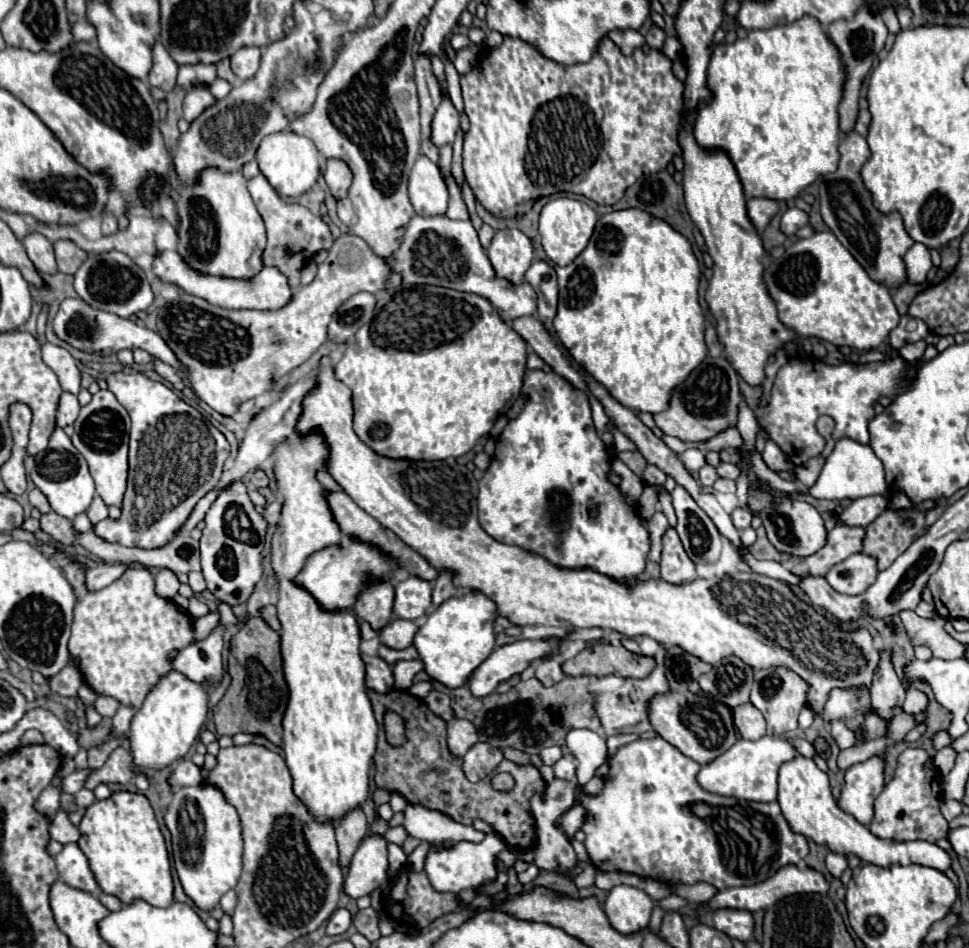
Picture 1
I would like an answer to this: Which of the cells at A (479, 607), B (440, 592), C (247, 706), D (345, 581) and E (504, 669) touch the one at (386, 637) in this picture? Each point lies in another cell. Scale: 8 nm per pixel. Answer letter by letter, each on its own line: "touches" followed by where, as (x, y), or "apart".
A: touches (415, 633)
B: apart
C: apart
D: apart
E: apart

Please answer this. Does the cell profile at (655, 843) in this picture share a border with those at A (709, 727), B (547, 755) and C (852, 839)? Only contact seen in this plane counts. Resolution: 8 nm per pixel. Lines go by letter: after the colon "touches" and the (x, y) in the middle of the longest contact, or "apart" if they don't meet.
A: touches (680, 750)
B: apart
C: touches (789, 823)

